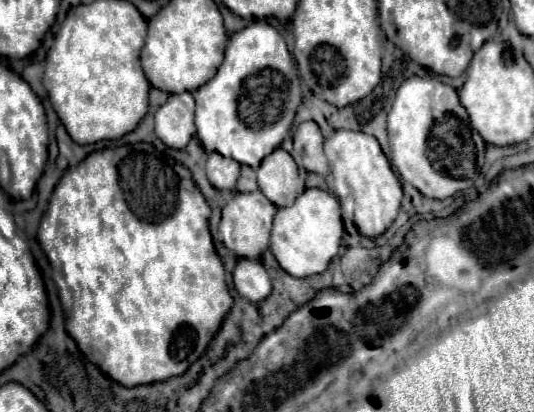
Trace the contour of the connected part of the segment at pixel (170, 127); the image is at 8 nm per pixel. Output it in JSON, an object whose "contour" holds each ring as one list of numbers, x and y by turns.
{"contour":[[191,93,171,95,165,105,155,111,155,133,157,137,173,149,181,149,195,135,193,125,195,101]]}

